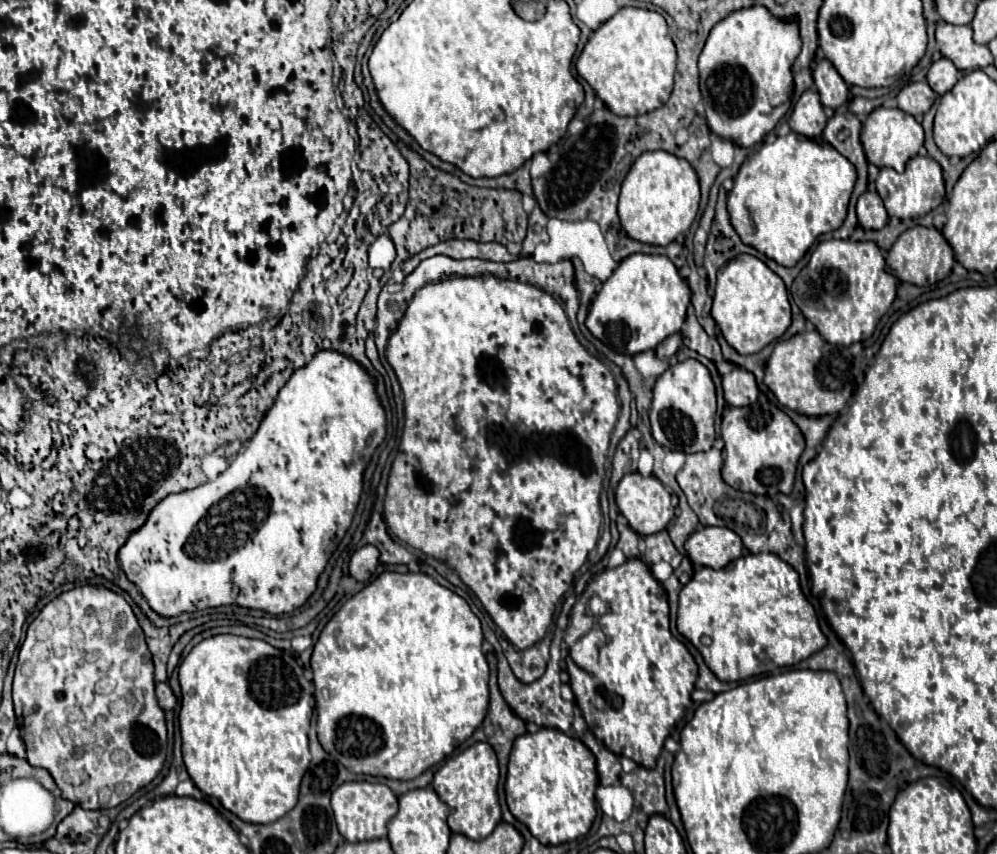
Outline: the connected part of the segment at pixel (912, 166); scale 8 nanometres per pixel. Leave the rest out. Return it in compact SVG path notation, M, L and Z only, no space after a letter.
M916 155L914 159L908 161L908 165L902 173L898 173L890 167L880 169L880 175L876 179L876 191L882 197L890 217L898 217L898 219L924 217L926 213L930 213L932 209L936 209L944 201L946 191L944 191L942 167L932 157Z

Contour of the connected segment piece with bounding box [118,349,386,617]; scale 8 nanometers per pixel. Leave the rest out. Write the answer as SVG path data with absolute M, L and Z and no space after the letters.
M332 349L318 351L310 363L306 363L304 367L300 367L292 373L288 383L280 389L278 397L274 399L274 405L266 411L266 417L262 419L258 431L248 441L246 449L236 455L236 459L230 463L230 467L224 473L220 473L212 481L206 481L204 485L170 495L154 507L146 525L142 529L138 529L136 533L132 533L130 539L126 541L126 545L120 549L118 557L120 557L124 573L142 591L142 595L148 599L150 607L164 617L174 617L174 615L188 613L188 611L200 611L206 607L220 607L220 605L232 605L232 603L242 605L242 607L262 609L272 615L292 613L294 609L302 607L306 603L306 599L312 595L312 591L316 589L318 575L324 571L324 567L328 563L328 557L338 547L340 539L344 537L346 529L350 527L356 505L360 501L362 473L372 457L372 453L376 451L376 447L384 441L384 437L386 437L386 413L384 413L378 393L376 393L376 379L352 357L346 357Z

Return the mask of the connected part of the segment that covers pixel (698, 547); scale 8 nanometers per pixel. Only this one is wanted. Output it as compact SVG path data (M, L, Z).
M704 527L688 537L684 549L692 563L712 567L712 569L722 569L730 561L738 559L744 547L740 537L730 529Z

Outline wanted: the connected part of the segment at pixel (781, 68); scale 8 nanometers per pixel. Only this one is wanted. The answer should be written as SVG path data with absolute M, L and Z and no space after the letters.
M764 5L736 9L728 13L722 21L718 21L712 27L698 59L700 91L710 129L724 139L736 141L740 147L752 147L754 143L762 141L762 137L770 133L780 117L790 109L790 97L794 89L792 63L796 61L800 47L802 41L798 33L798 23L774 17Z

